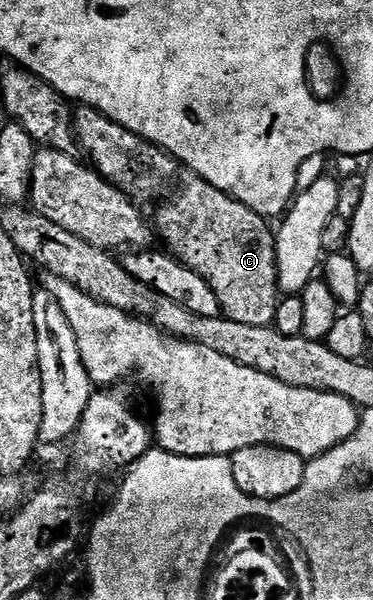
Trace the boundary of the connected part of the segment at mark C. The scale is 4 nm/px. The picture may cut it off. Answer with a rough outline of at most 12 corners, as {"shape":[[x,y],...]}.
{"shape":[[77,105],[79,149],[223,317],[272,326],[269,219]]}

